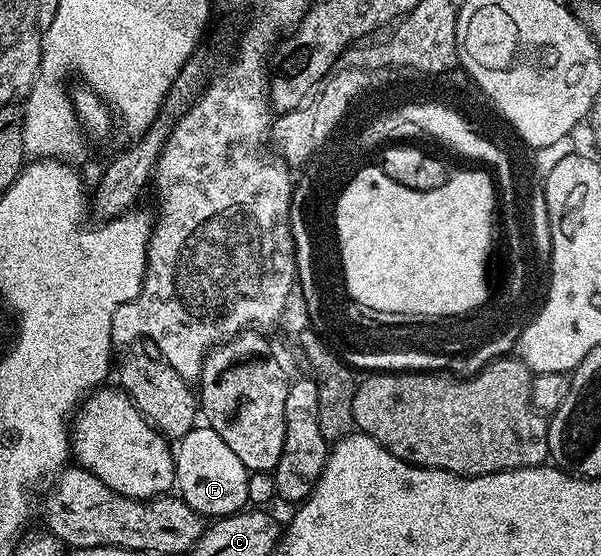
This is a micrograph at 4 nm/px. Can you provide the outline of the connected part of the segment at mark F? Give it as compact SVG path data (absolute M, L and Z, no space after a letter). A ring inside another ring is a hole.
M196 427L178 438L173 449L178 496L204 519L227 517L247 505L248 470L225 444L225 439L209 427Z

